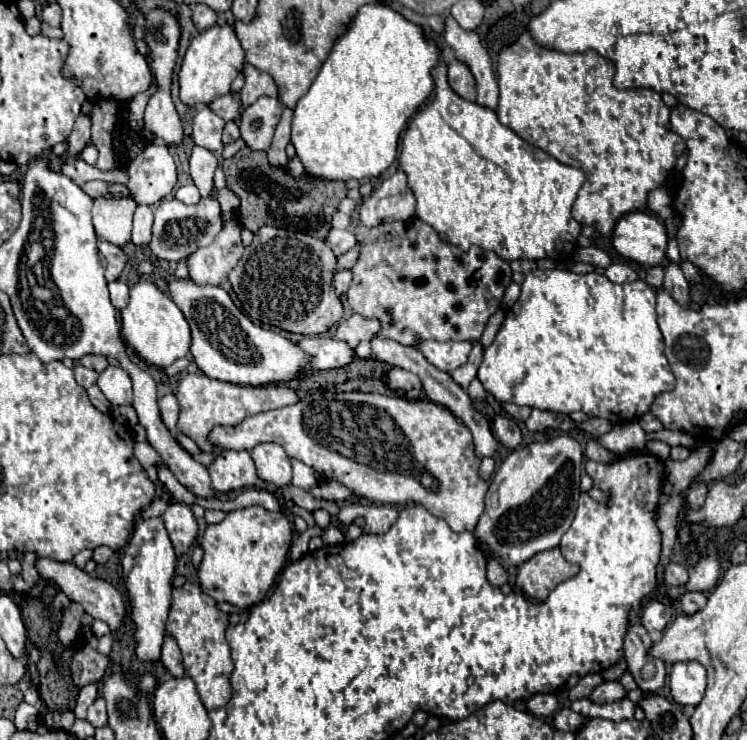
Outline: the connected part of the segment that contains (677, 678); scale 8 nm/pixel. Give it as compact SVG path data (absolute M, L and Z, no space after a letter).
M676 662L668 680L676 704L698 706L706 690L706 670L700 662Z

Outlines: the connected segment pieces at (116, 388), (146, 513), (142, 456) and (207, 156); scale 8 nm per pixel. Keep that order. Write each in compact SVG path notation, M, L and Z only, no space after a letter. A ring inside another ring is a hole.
M108 366L100 376L98 376L98 388L102 394L110 400L112 406L126 406L134 402L134 392L132 392L132 380L126 370L120 366Z
M154 500L150 506L146 506L142 512L140 512L140 520L148 520L152 516L162 516L166 510L166 502L164 500Z
M134 444L134 454L136 454L136 460L148 470L150 466L154 464L162 464L160 462L160 454L150 446L150 444Z
M194 146L190 156L190 176L200 190L202 198L210 198L214 192L214 170L218 168L216 156L200 146Z

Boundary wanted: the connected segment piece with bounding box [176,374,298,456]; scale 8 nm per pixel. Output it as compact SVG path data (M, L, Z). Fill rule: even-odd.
M186 374L178 382L176 398L180 404L178 430L190 436L202 452L212 452L214 456L220 456L220 448L208 442L208 434L212 432L214 426L234 426L234 424L240 424L246 416L254 416L264 410L282 408L282 406L290 406L298 402L296 392L286 386L264 386L264 388L238 386L238 384L208 378L204 374Z

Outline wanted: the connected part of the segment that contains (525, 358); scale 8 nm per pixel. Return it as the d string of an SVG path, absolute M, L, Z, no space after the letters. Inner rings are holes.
M534 270L526 276L526 280L522 282L520 298L510 308L508 320L504 320L504 324L500 326L494 342L484 352L484 360L478 368L478 380L482 382L484 390L490 392L498 402L514 402L518 406L530 406L530 408L540 408L540 410L548 410L548 412L562 412L562 414L582 410L588 416L604 418L612 424L620 424L620 422L640 418L642 414L648 412L652 400L660 392L672 390L674 382L676 382L674 374L668 366L668 360L664 356L662 332L656 324L656 294L654 294L654 290L640 278L636 282L628 282L628 284L612 284L604 274L598 274L598 272L574 274L570 270Z

